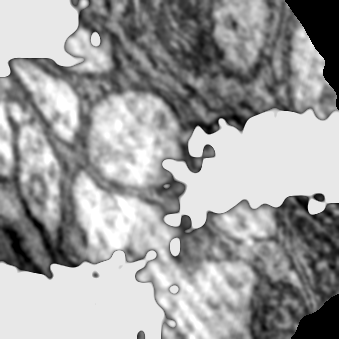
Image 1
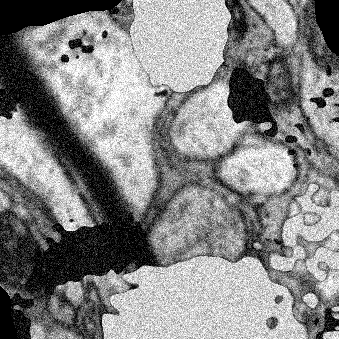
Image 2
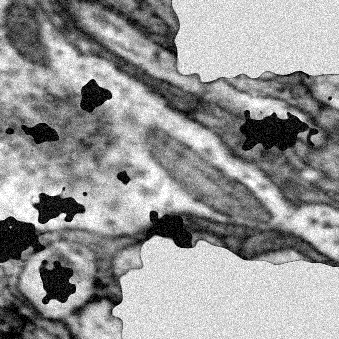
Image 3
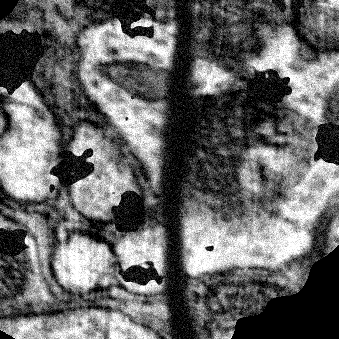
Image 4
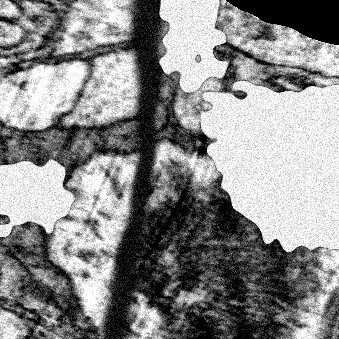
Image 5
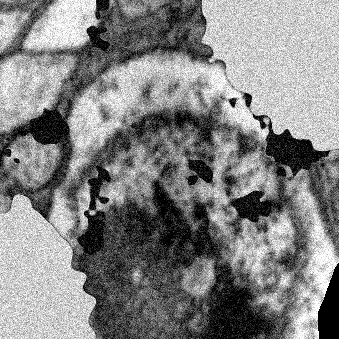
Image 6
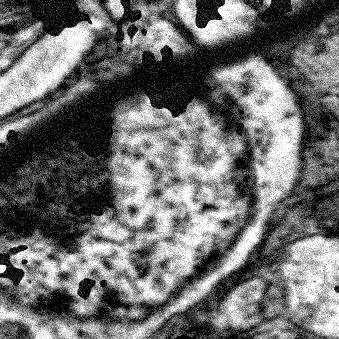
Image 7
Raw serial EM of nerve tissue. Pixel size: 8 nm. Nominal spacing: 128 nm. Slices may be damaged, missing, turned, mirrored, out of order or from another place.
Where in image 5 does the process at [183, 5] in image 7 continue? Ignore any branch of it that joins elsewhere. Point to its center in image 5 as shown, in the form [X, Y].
[131, 81]

